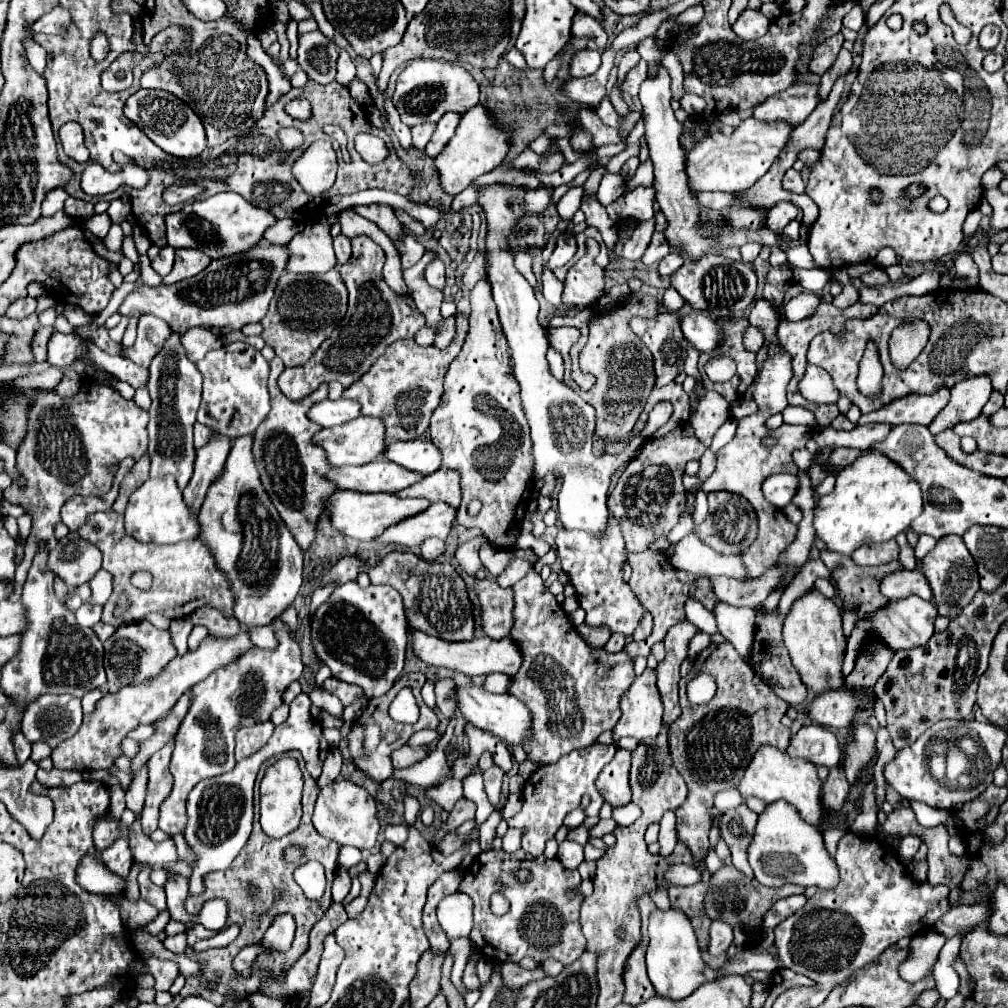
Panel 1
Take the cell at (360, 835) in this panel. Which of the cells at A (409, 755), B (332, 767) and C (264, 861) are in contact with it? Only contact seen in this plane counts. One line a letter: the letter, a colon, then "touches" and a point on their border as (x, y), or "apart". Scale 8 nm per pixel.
A: apart
B: touches (329, 783)
C: touches (314, 826)

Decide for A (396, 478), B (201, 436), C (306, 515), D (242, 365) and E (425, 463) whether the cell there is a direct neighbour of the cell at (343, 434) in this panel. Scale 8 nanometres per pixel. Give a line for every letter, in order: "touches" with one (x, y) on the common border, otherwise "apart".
A: touches (358, 465)
B: apart
C: touches (322, 448)
D: apart
E: touches (383, 450)

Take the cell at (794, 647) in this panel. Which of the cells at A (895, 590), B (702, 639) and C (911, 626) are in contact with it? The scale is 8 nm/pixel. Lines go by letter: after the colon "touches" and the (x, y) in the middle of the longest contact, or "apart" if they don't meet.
A: apart
B: apart
C: touches (843, 659)

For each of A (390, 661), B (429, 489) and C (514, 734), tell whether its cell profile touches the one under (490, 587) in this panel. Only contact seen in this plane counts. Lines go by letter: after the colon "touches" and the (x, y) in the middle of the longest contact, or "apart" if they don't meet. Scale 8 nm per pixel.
A: apart
B: apart
C: apart

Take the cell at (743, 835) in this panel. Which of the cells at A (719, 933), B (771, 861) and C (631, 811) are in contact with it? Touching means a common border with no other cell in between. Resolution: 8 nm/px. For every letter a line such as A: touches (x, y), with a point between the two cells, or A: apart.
A: apart
B: touches (748, 848)
C: apart

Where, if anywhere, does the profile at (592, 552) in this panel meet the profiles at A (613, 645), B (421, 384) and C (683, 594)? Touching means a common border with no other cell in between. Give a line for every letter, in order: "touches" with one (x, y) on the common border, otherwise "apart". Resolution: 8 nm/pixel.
A: touches (619, 632)
B: apart
C: touches (636, 597)

